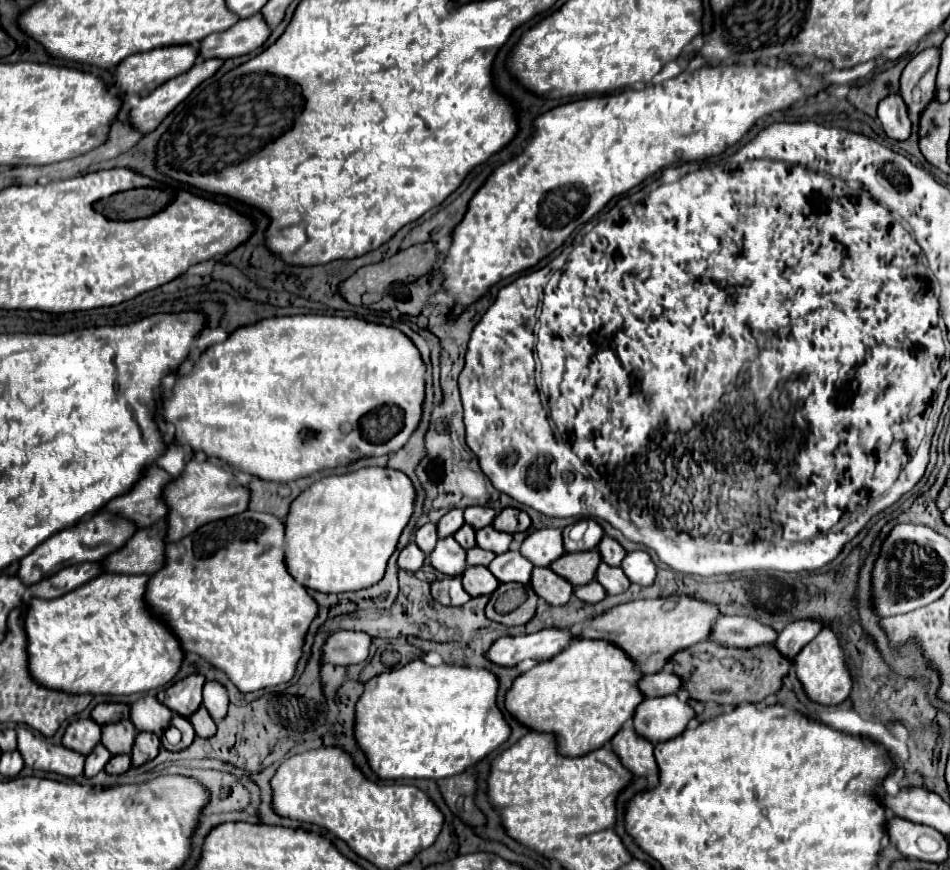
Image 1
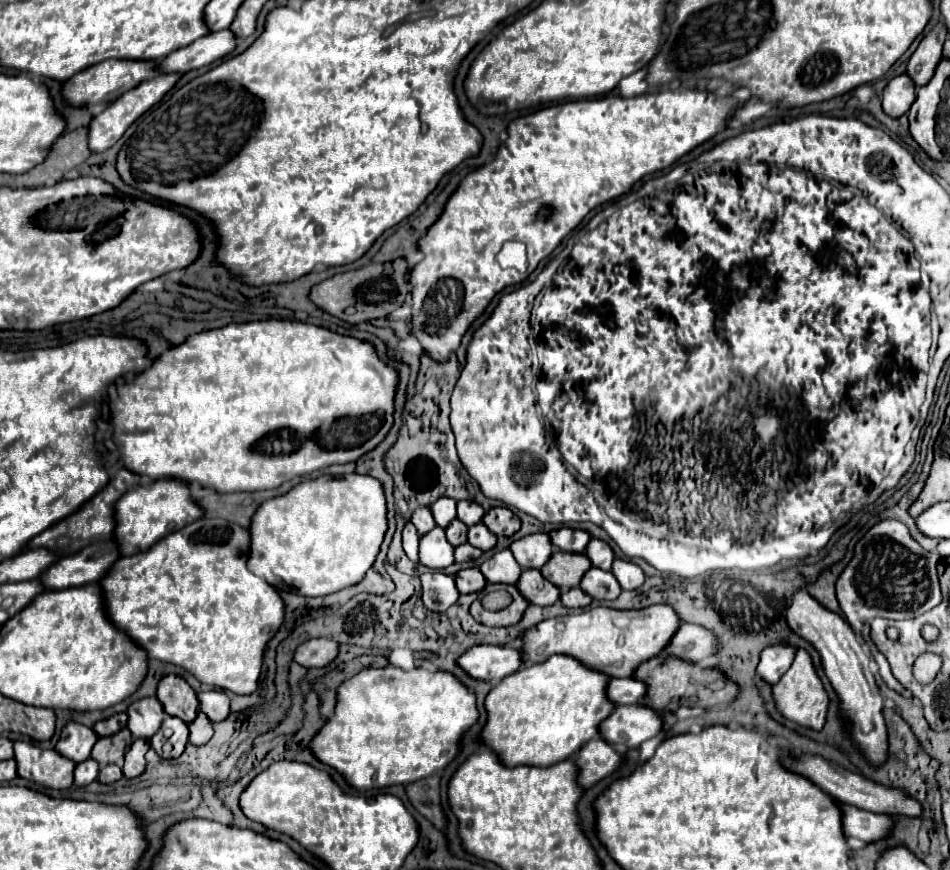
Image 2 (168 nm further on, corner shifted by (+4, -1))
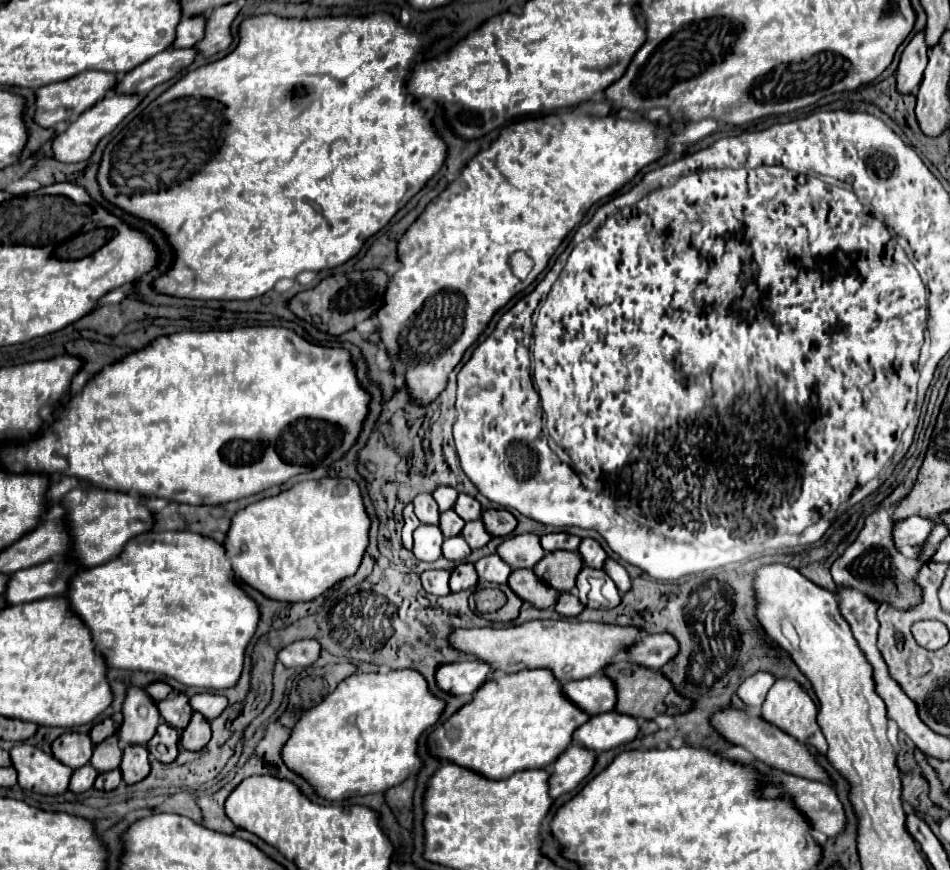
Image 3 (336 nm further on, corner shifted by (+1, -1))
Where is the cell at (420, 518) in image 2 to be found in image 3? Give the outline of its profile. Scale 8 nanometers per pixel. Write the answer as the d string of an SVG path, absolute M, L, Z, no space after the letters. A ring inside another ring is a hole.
M418 494L414 498L414 510L416 510L416 516L422 524L436 524L438 522L438 504L436 500L432 498L432 494Z

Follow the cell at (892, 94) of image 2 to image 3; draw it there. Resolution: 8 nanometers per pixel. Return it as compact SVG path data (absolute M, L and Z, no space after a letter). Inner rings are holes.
M922 30L908 42L908 46L902 52L900 66L896 72L898 90L904 94L916 90L916 86L922 82L926 64L928 64L928 46L924 40L924 30Z

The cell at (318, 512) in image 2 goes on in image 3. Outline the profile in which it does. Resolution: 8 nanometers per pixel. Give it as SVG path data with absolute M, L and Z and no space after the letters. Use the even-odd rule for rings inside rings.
M320 478L304 480L294 484L290 490L284 490L276 496L264 498L256 504L250 504L238 510L232 516L224 548L236 572L238 580L250 584L254 590L264 596L280 602L302 602L314 600L318 594L332 588L336 582L356 574L360 560L368 546L368 528L370 518L362 504L360 488L350 478Z

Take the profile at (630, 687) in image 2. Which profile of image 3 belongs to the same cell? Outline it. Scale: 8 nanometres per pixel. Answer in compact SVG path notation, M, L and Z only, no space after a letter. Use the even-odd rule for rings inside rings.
M602 674L562 684L562 692L588 716L610 712L616 706L616 688L612 680Z

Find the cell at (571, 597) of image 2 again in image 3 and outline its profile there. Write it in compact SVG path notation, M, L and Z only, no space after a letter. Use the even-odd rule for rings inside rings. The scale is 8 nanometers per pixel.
M564 592L558 596L556 612L560 616L578 616L582 610L584 610L584 606L580 604L580 600L572 592Z

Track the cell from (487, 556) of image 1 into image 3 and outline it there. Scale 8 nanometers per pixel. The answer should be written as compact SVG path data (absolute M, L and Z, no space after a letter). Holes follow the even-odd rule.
M462 536L456 538L446 538L442 544L442 556L446 560L454 560L454 562L462 562L470 556L470 546L466 544L466 540Z

